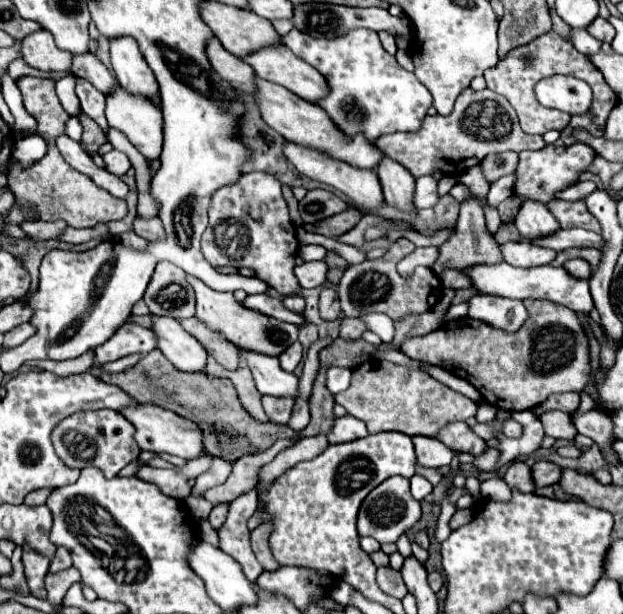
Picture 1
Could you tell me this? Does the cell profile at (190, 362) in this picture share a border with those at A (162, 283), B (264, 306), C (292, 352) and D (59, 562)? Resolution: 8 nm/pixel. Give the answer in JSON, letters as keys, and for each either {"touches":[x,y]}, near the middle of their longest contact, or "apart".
{"A":{"touches":[166,316]},"B":"apart","C":"apart","D":"apart"}

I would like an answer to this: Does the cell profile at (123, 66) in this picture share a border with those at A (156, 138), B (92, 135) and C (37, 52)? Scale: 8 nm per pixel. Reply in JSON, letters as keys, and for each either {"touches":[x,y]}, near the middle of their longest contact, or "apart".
{"A":{"touches":[134,93]},"B":"apart","C":"apart"}

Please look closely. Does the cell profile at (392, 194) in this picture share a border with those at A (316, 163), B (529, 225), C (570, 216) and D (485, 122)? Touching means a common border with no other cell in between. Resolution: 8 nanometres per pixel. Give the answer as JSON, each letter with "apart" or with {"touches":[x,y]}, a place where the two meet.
{"A":{"touches":[380,185]},"B":"apart","C":"apart","D":{"touches":[402,166]}}

